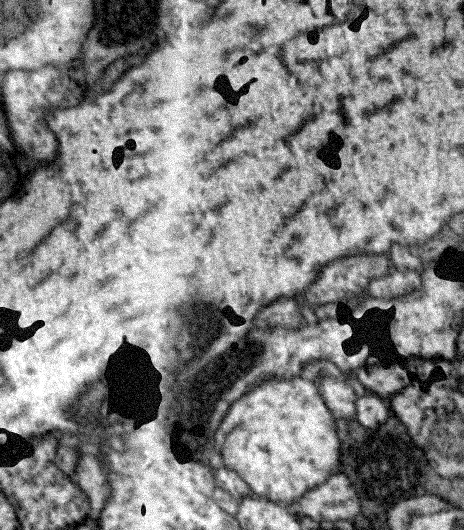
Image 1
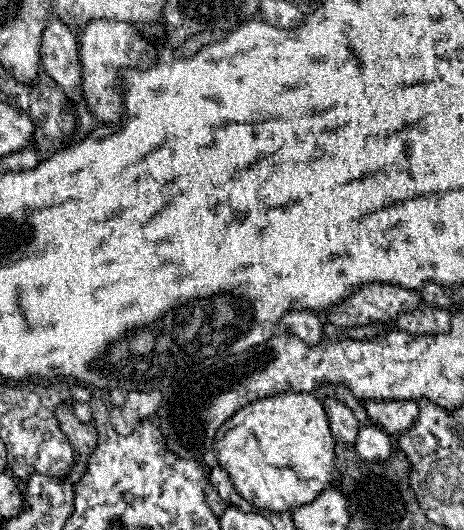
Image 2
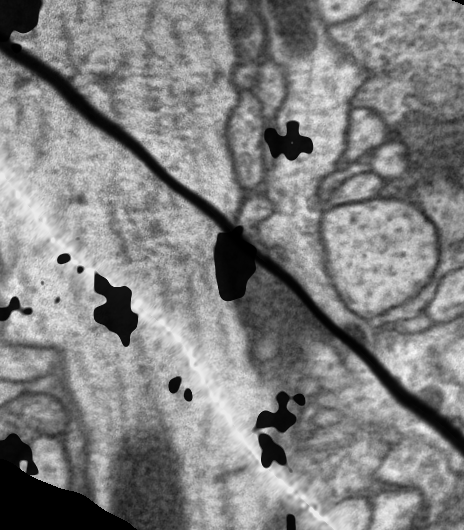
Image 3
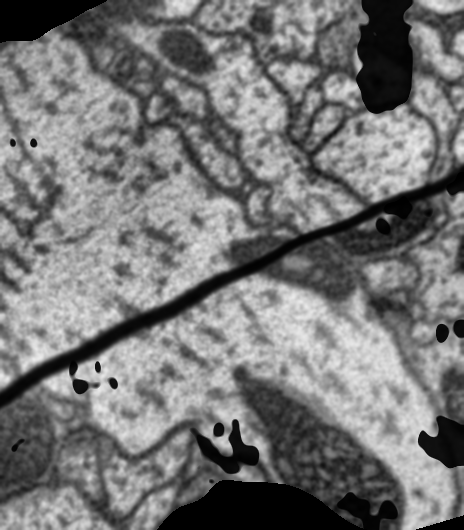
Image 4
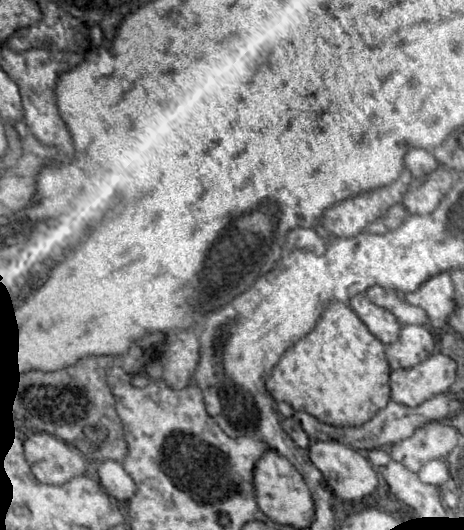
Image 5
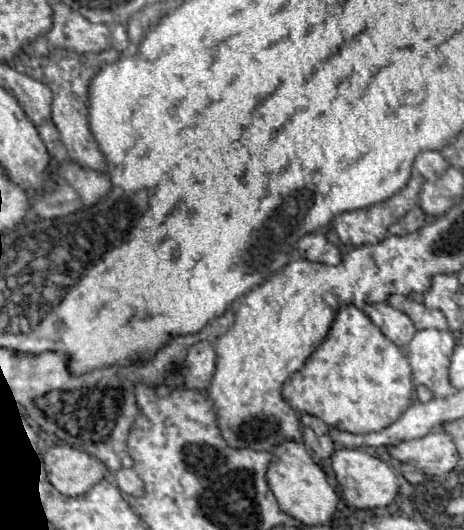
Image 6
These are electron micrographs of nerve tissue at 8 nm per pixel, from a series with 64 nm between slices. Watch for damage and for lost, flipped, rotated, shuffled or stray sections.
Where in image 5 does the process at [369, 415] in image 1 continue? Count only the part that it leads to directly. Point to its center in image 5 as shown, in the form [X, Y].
[415, 343]

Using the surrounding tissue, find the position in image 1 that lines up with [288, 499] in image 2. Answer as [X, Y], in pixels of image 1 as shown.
[300, 485]

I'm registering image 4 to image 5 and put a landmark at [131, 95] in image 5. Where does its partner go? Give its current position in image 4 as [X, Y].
[124, 371]

